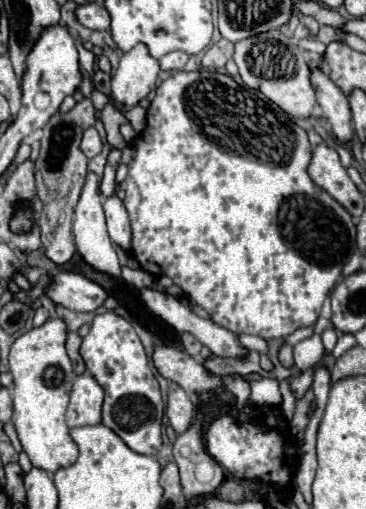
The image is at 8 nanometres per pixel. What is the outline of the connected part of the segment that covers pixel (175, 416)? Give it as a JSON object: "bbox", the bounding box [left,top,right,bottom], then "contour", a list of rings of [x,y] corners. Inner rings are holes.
{"bbox":[168,382,192,434],"contour":[[[170,382],[170,388],[168,388],[168,422],[170,426],[176,430],[176,434],[182,434],[190,422],[192,422],[192,402],[190,402],[190,396],[174,382]]]}

